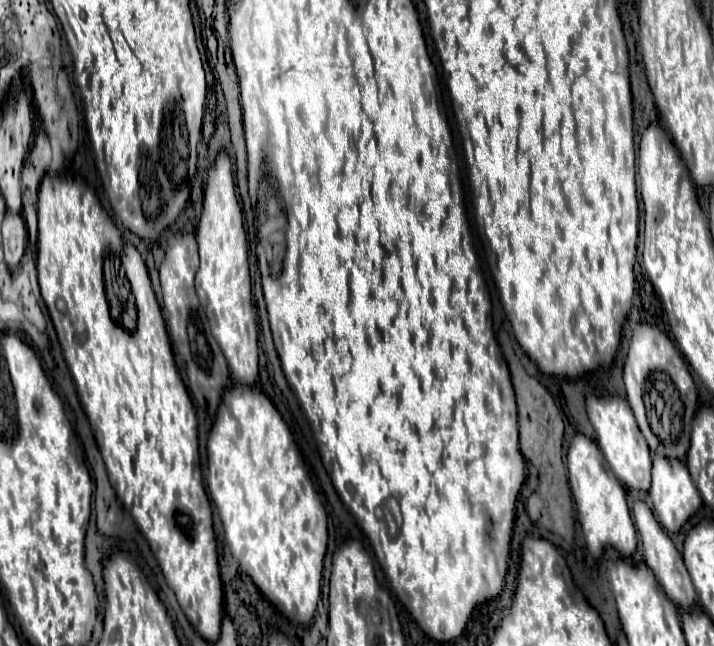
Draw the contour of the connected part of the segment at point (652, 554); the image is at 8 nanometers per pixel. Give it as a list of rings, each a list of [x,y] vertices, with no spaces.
[[[635,502],[633,504],[633,520],[635,520],[635,528],[643,540],[643,550],[645,550],[645,562],[647,566],[655,572],[655,578],[657,582],[661,584],[661,588],[665,590],[665,594],[679,606],[683,608],[691,608],[697,604],[697,594],[695,594],[695,588],[693,588],[693,582],[691,582],[691,576],[687,572],[687,566],[683,562],[683,556],[681,552],[675,548],[675,544],[671,542],[671,538],[665,534],[663,526],[657,522],[653,510],[645,504],[645,502]]]

